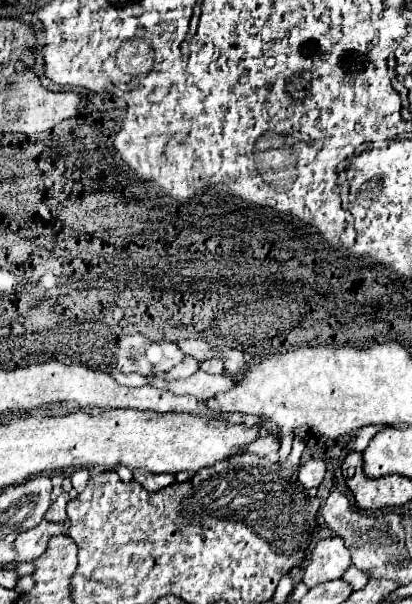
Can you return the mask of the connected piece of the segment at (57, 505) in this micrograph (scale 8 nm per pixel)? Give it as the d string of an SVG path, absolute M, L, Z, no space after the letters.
M62 493L58 499L52 501L50 509L48 509L46 515L44 515L46 521L62 523L62 525L64 525L64 535L68 535L68 531L70 531L70 519L68 519L68 515L66 515L66 505L68 505L68 501L70 501L68 493Z

